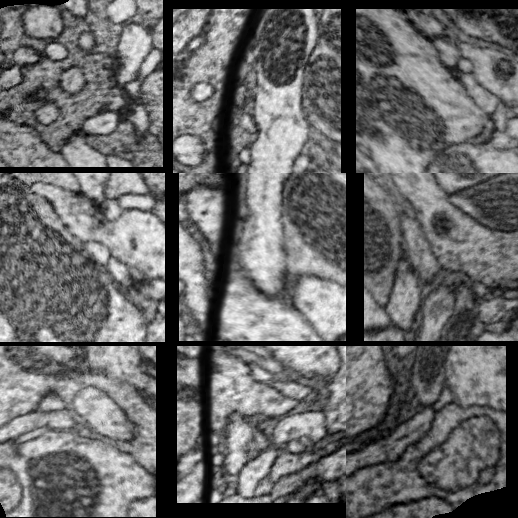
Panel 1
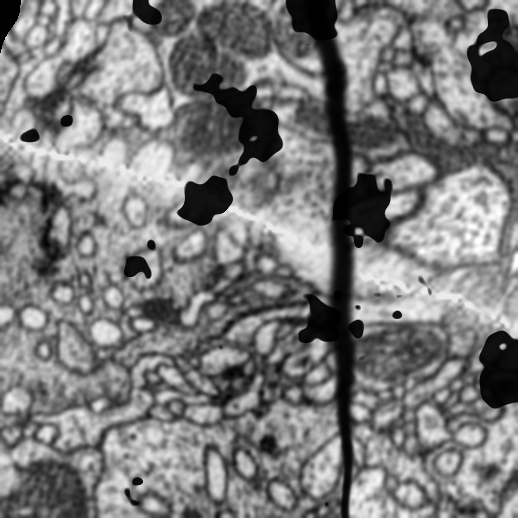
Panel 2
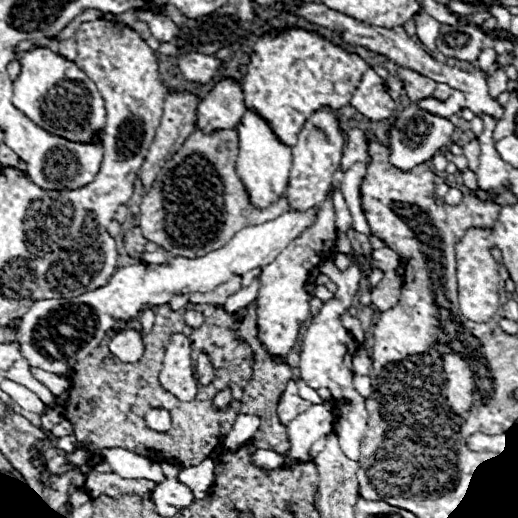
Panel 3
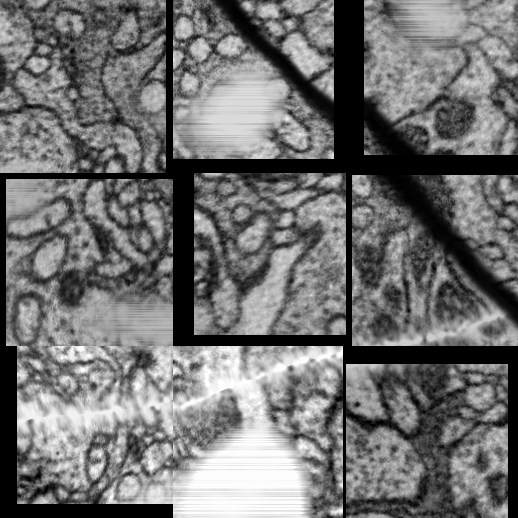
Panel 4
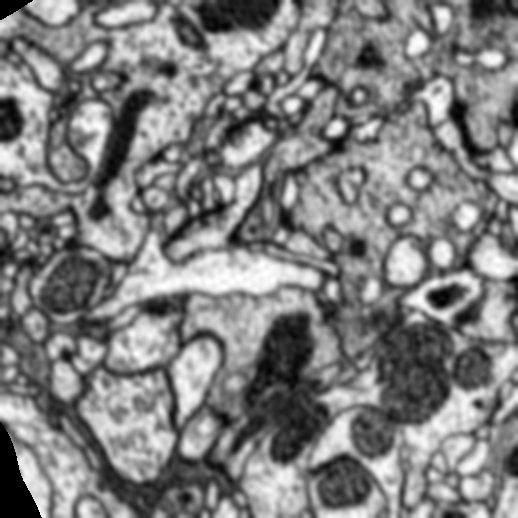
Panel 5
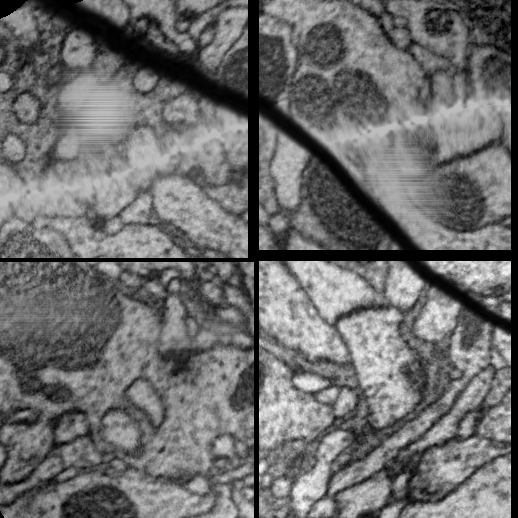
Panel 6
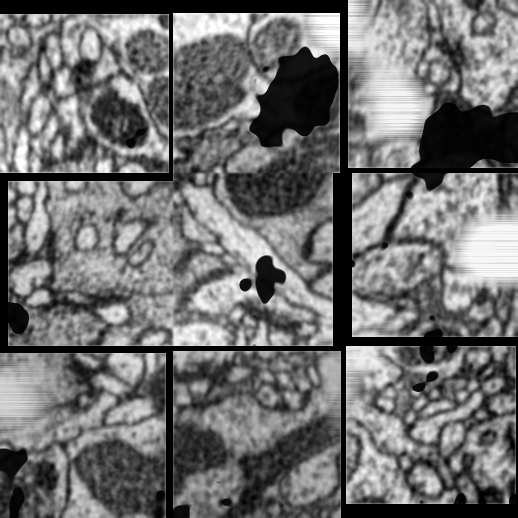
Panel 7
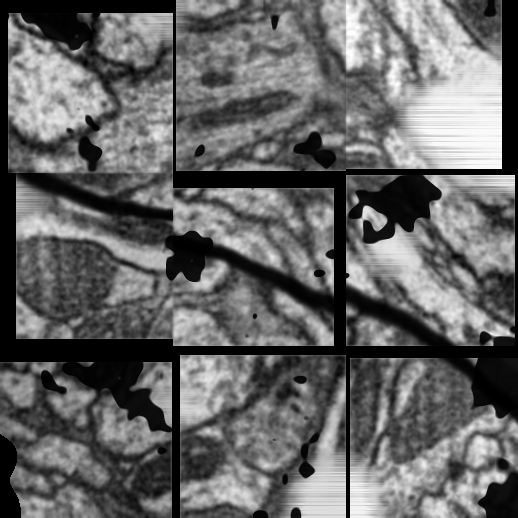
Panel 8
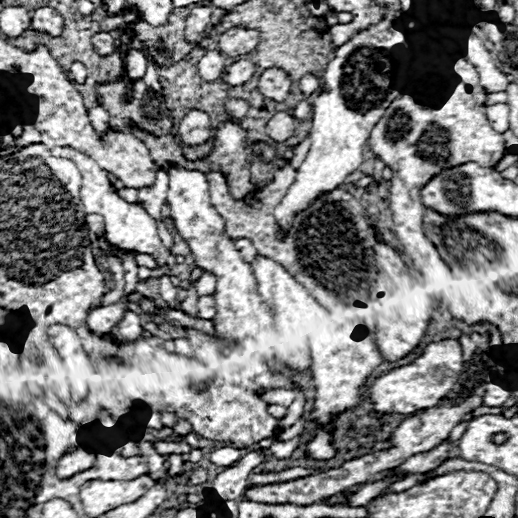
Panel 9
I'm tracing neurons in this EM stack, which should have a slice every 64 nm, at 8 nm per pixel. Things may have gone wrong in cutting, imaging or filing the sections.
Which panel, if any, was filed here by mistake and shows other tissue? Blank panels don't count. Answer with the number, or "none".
8

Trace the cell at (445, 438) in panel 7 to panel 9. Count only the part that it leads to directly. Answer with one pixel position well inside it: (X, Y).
(126, 517)

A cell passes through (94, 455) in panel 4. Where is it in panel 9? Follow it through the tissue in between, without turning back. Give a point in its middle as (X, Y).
(101, 497)

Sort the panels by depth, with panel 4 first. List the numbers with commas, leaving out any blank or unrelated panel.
4, 2, 5, 7, 3, 1, 6, 9

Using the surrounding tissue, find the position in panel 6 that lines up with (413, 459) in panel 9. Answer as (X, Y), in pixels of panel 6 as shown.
(475, 380)

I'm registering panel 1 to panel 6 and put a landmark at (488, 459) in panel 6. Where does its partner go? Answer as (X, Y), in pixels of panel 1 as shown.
(413, 497)

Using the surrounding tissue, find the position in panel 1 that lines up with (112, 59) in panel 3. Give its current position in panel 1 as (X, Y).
(510, 258)

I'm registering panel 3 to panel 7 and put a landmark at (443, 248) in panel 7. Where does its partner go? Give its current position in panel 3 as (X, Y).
(330, 96)

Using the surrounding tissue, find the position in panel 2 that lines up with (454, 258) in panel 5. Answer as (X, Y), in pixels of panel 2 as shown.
(107, 138)

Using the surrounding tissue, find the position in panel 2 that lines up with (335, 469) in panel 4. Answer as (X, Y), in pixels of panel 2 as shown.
(480, 257)

